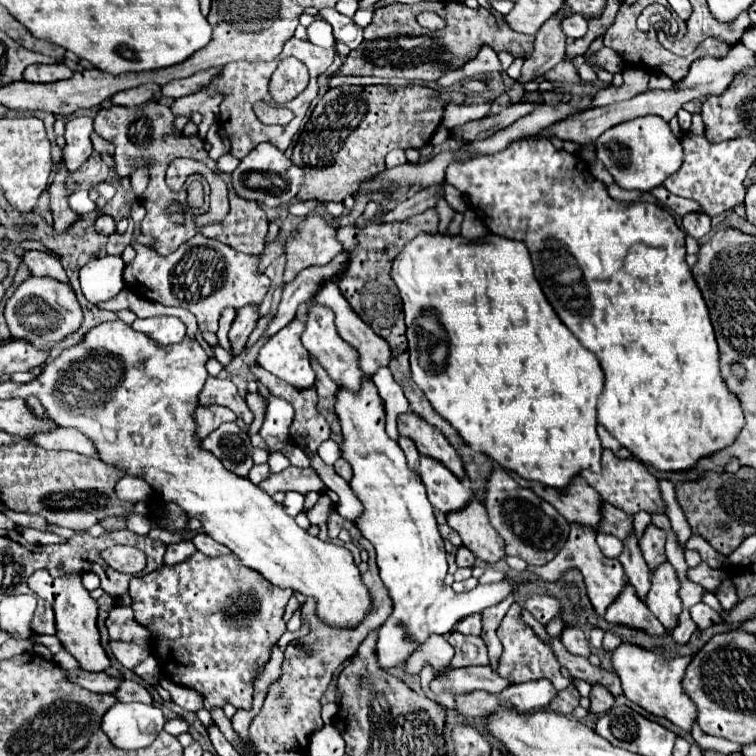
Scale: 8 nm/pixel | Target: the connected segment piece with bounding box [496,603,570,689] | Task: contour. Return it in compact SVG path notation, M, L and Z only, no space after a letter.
M512 603L512 607L504 615L496 632L500 642L504 645L504 653L499 659L499 675L508 679L510 683L524 683L530 679L548 679L552 681L556 689L566 689L570 685L570 679L562 677L560 663L556 661L554 653L550 653L550 649L546 649L546 645L534 635L534 631L520 619L520 611L522 607L518 603Z

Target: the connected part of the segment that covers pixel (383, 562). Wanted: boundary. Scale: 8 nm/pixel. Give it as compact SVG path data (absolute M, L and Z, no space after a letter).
M364 377L360 393L340 389L336 395L336 413L344 433L340 445L342 457L354 471L350 487L366 509L354 523L374 545L380 577L392 599L392 613L378 631L376 663L380 669L400 667L430 635L450 633L462 617L482 613L486 607L500 603L516 589L518 581L478 585L468 593L454 593L444 583L446 551L438 533L434 507L426 497L420 477L408 471L404 451L384 431L386 413L372 377Z

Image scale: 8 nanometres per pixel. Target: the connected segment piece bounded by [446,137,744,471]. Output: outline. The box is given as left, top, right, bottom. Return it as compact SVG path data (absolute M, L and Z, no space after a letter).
M544 137L514 141L514 145L510 145L508 149L504 149L500 153L486 155L486 157L474 157L462 165L450 165L450 169L446 169L446 181L450 185L454 185L462 195L468 197L470 205L478 211L478 217L488 227L488 231L526 243L528 253L534 263L536 279L540 281L548 303L554 307L554 311L558 313L562 323L576 335L576 339L586 349L594 351L600 359L600 365L604 371L604 389L598 397L598 423L602 423L608 429L608 433L620 441L622 447L628 447L636 459L642 459L642 463L650 463L660 471L682 471L682 469L694 467L700 457L706 457L712 451L724 449L726 445L730 445L734 441L734 437L740 433L740 429L744 425L744 415L742 415L738 399L728 391L728 387L724 385L724 381L720 377L718 345L716 345L714 329L710 323L708 307L706 307L702 293L694 281L694 275L686 263L686 233L676 225L676 219L668 209L654 205L654 203L638 203L638 201L626 203L626 201L618 201L618 199L610 197L606 183L598 181L590 173L586 161L582 157L568 153L564 149L556 149L550 143L550 139L544 139Z

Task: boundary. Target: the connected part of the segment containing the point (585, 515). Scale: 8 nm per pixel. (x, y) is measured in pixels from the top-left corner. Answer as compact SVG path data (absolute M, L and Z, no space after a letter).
M576 475L564 491L546 487L536 481L528 481L528 485L534 493L538 493L538 497L542 497L550 505L554 505L558 509L558 513L562 513L566 517L568 523L576 521L576 523L590 525L596 529L596 525L600 521L602 497L598 497L598 493L580 475Z

